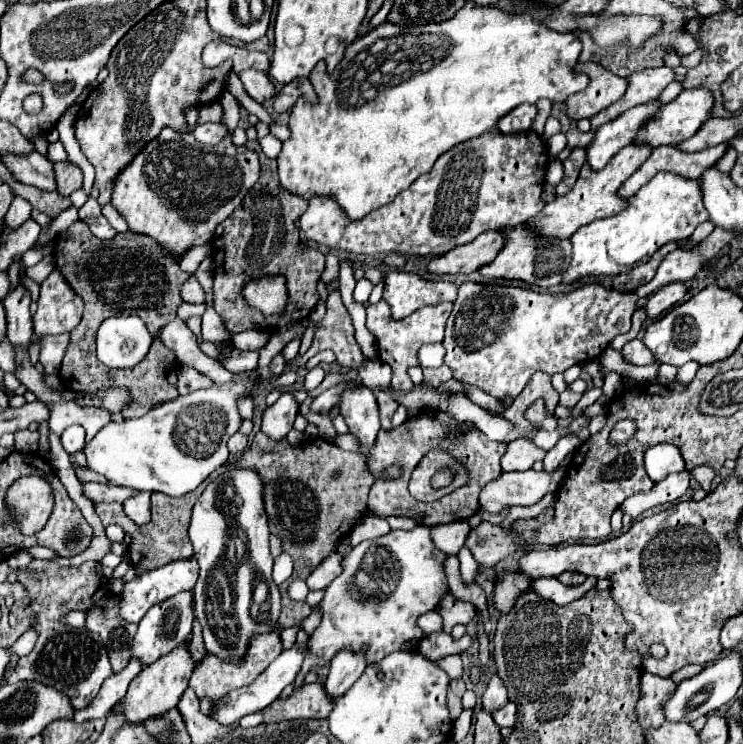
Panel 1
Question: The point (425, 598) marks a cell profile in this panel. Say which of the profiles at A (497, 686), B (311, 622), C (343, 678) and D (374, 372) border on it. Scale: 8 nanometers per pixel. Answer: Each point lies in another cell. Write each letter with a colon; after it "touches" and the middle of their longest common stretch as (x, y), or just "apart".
A: apart
B: touches (321, 619)
C: touches (354, 649)
D: apart

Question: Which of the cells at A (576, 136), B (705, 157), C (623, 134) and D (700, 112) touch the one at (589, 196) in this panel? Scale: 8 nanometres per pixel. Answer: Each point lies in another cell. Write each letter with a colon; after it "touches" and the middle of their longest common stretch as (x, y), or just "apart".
A: apart
B: touches (631, 175)
C: touches (609, 159)
D: touches (644, 143)

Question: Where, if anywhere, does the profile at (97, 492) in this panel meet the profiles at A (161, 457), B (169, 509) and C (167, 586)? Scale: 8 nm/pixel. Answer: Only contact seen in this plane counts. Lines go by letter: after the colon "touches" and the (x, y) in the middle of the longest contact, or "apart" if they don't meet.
A: touches (124, 486)
B: touches (109, 501)
C: apart

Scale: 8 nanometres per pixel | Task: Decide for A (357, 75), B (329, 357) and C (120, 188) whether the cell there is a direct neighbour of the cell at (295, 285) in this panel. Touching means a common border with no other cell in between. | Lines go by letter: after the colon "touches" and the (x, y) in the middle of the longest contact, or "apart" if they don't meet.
A: touches (286, 188)
B: apart
C: touches (246, 192)

